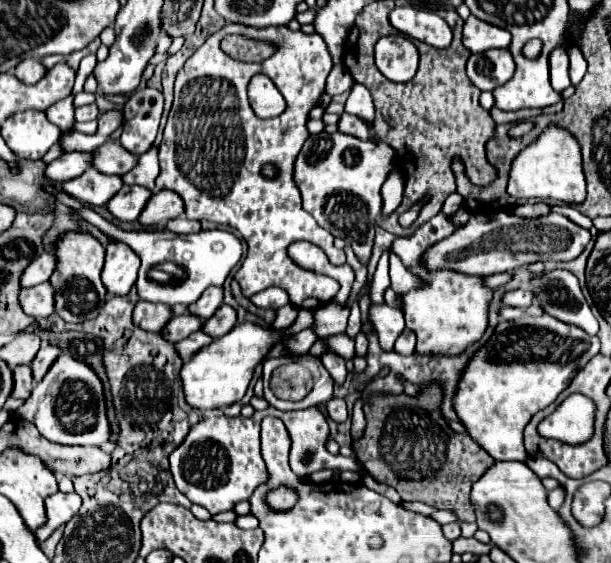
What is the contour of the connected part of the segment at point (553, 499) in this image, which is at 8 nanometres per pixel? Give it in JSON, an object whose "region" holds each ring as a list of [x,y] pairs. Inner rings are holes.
{"region":[[[561,486],[548,492],[548,502],[554,510],[559,510],[565,499],[565,491]]]}

